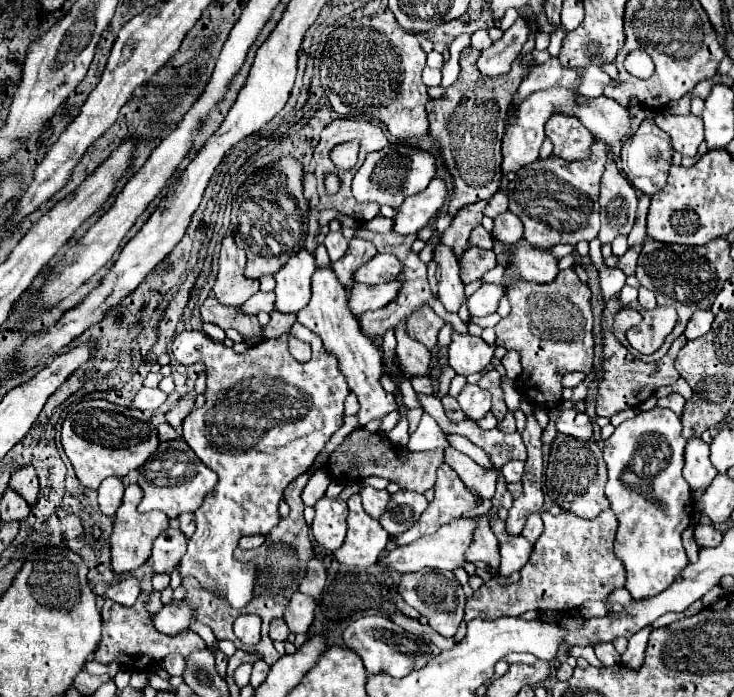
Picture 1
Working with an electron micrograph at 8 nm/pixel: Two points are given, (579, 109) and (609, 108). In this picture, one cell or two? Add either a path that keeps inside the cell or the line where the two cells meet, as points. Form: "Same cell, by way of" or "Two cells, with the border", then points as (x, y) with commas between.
Same cell, by way of (594, 109)

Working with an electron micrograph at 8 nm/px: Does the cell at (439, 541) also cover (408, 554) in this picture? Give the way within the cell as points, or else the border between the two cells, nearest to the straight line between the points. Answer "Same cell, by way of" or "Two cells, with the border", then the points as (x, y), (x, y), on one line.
Same cell, by way of (423, 550)

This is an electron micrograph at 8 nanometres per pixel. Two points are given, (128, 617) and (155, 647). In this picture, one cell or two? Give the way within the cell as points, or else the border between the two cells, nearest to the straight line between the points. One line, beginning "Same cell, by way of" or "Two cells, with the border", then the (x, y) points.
Same cell, by way of (154, 647)

